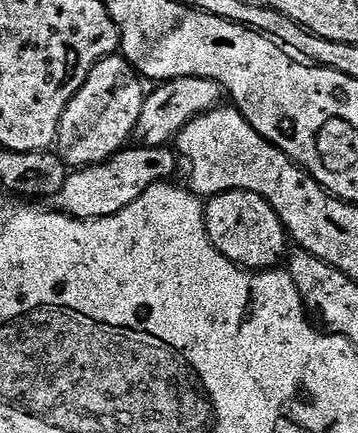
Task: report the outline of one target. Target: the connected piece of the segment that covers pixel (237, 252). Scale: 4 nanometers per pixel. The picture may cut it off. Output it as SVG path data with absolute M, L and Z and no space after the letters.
M224 191L212 196L205 203L205 224L215 249L242 269L256 273L276 268L286 254L285 226L267 200L250 191Z

